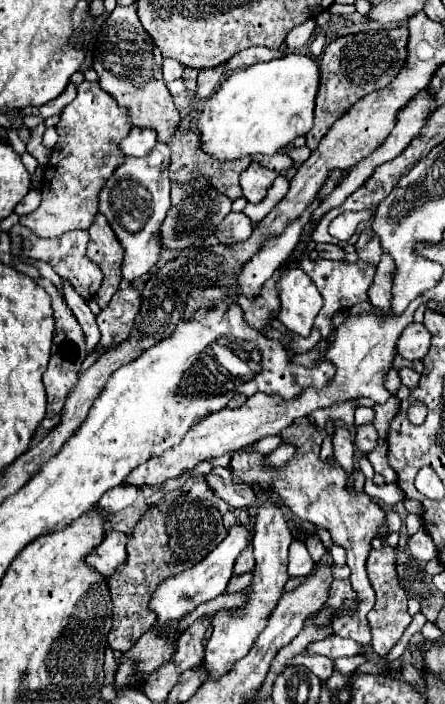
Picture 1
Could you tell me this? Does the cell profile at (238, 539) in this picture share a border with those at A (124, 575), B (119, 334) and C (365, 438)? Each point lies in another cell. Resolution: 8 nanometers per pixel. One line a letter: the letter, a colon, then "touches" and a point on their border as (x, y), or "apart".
A: touches (175, 575)
B: apart
C: apart

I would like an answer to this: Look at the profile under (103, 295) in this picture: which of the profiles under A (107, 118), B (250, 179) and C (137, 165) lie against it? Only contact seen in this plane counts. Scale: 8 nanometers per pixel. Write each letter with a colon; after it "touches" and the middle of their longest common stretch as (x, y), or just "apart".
A: touches (93, 221)
B: apart
C: touches (118, 243)

